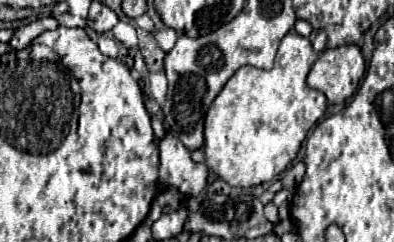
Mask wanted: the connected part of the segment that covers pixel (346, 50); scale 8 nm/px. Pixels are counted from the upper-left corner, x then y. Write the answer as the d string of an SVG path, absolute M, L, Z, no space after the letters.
M356 44L326 48L308 74L308 86L324 92L330 104L340 104L356 92L364 72L366 62Z

